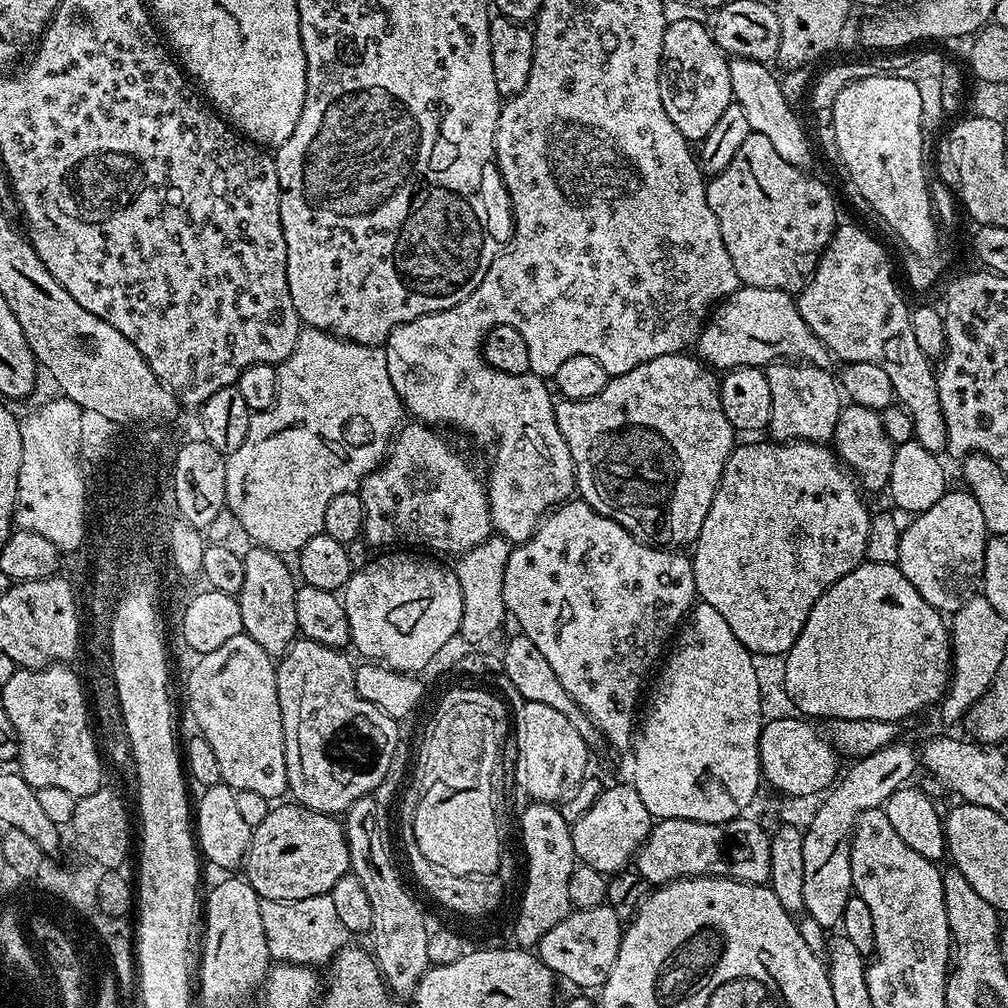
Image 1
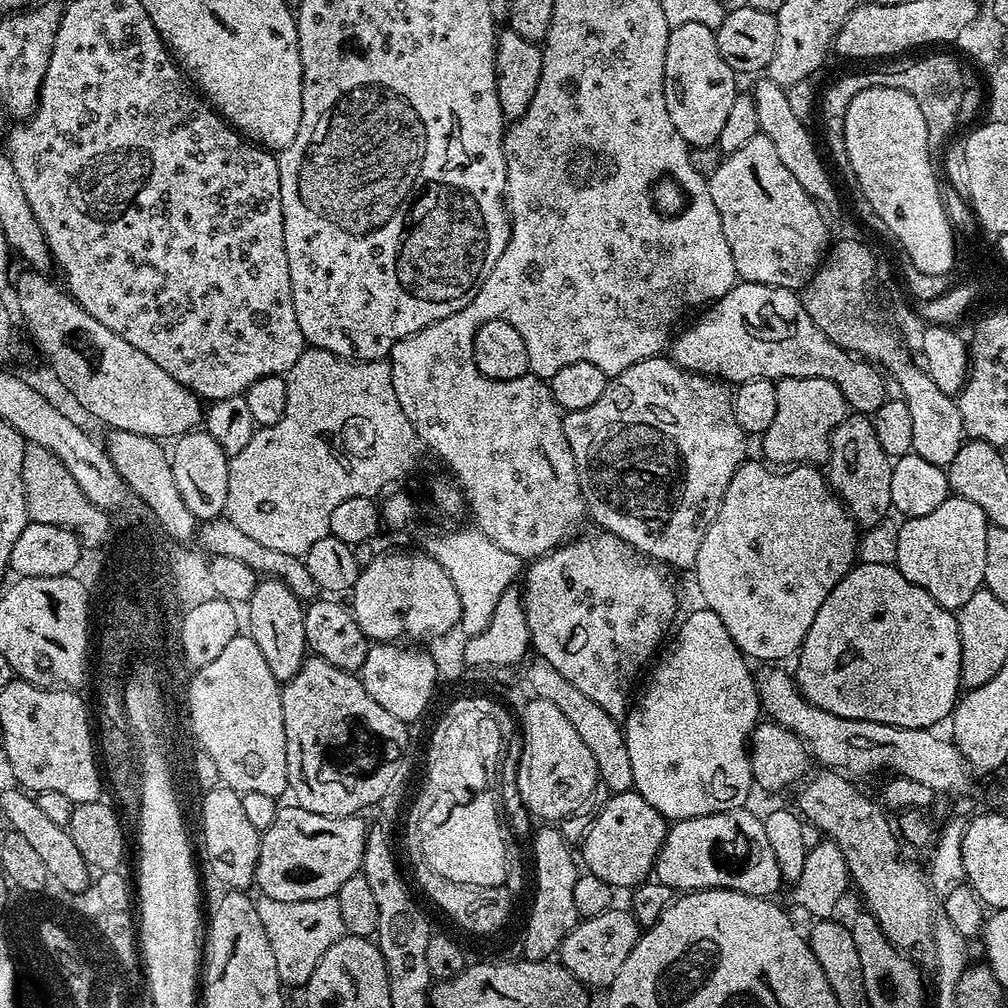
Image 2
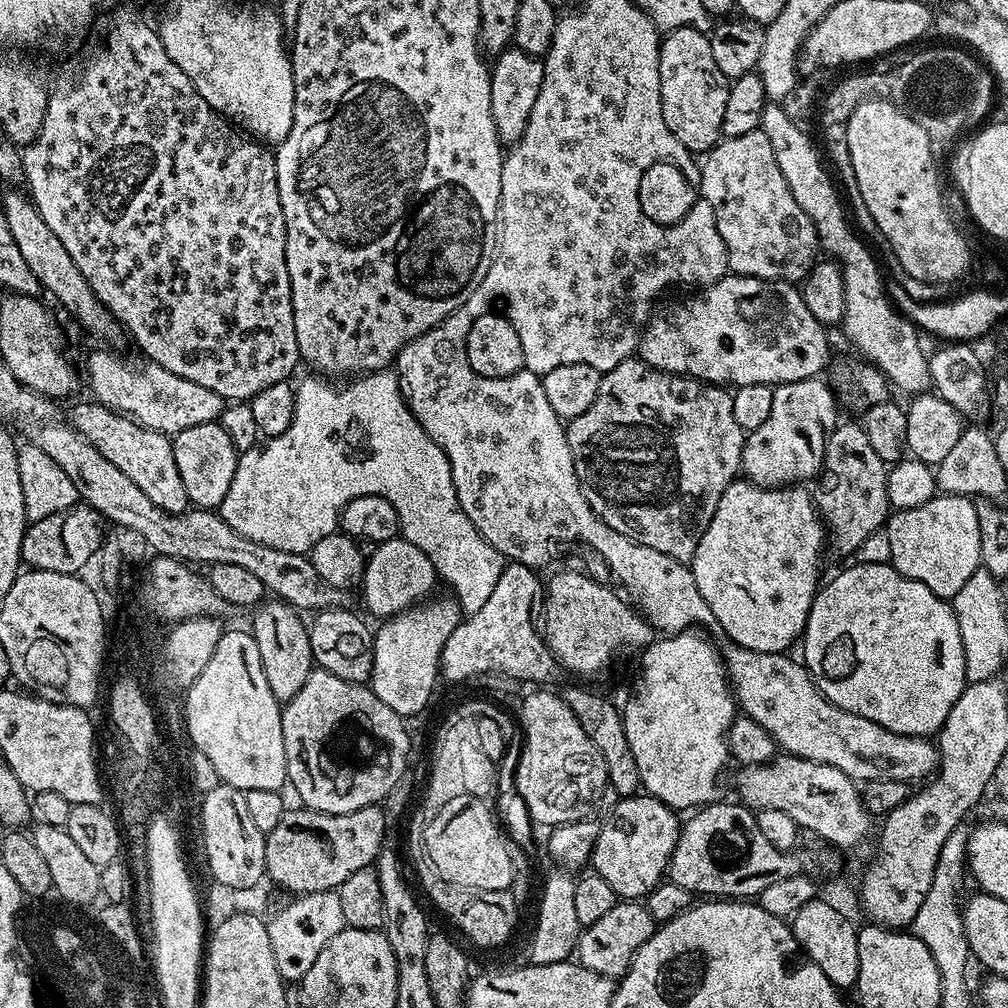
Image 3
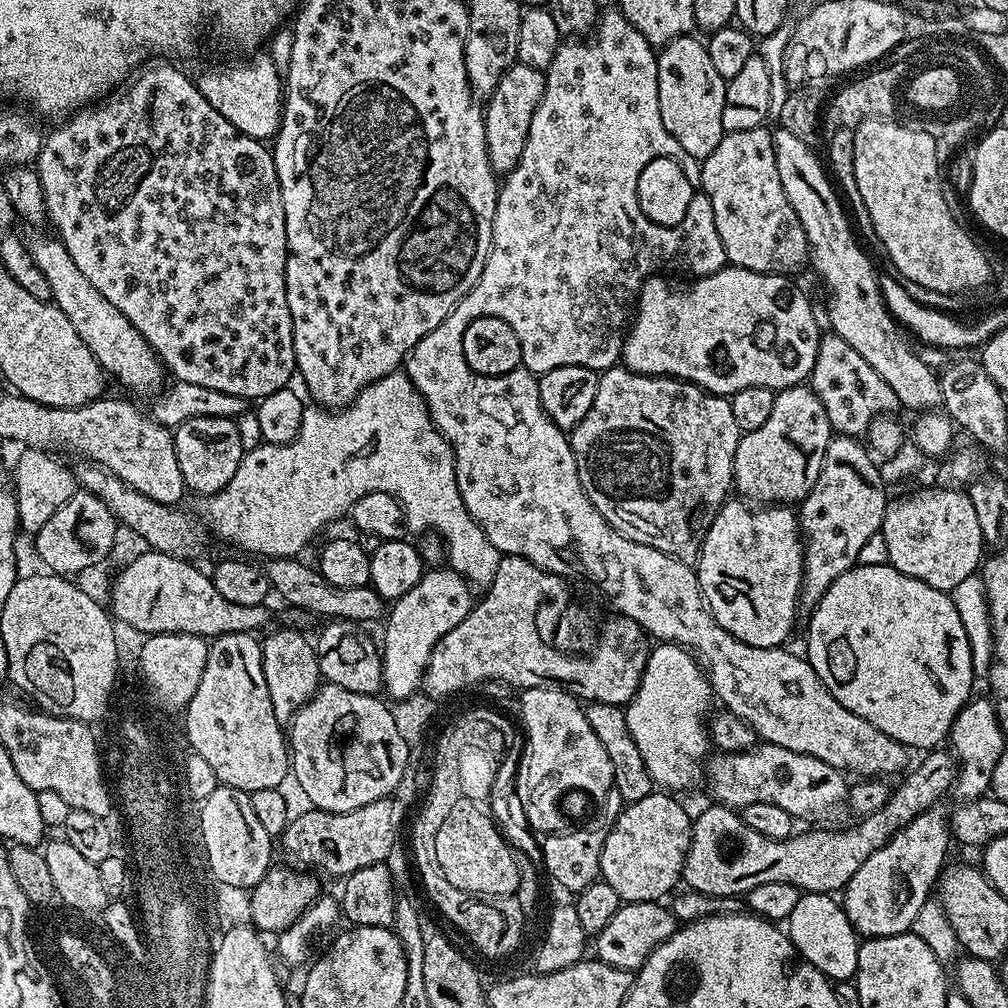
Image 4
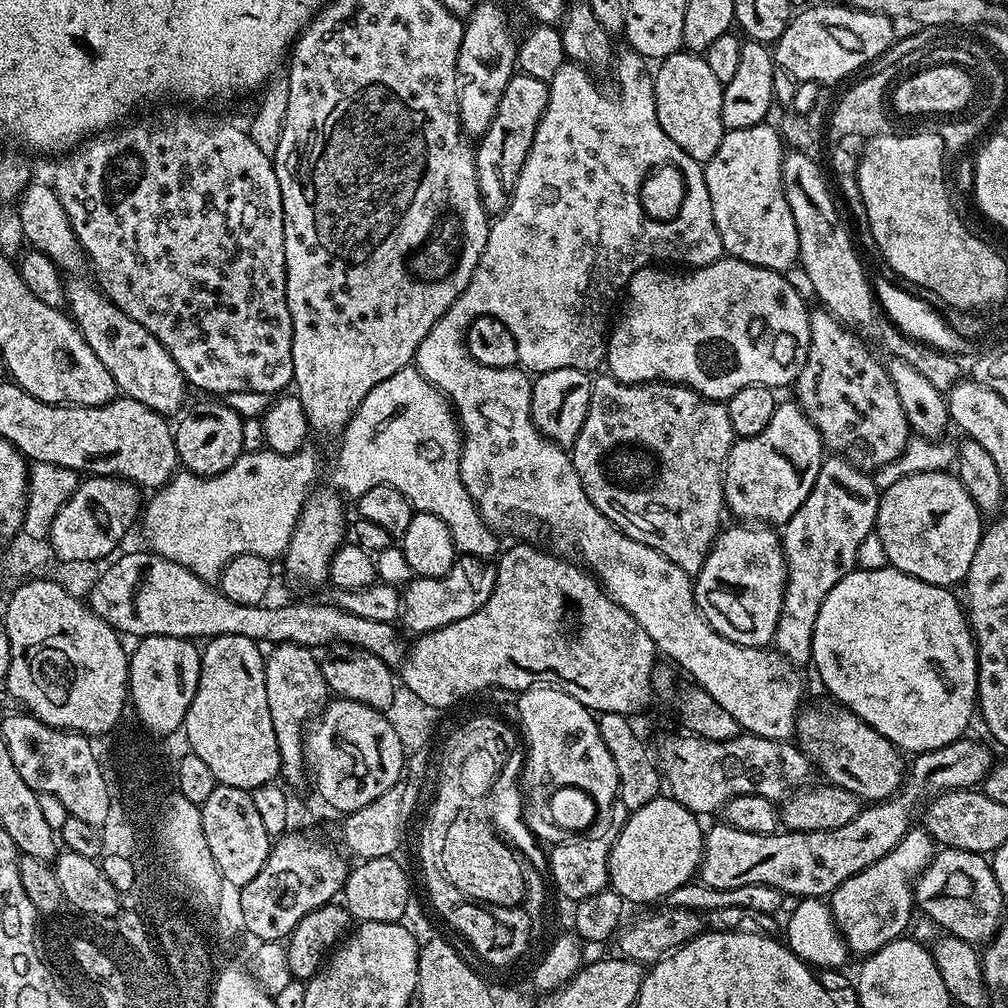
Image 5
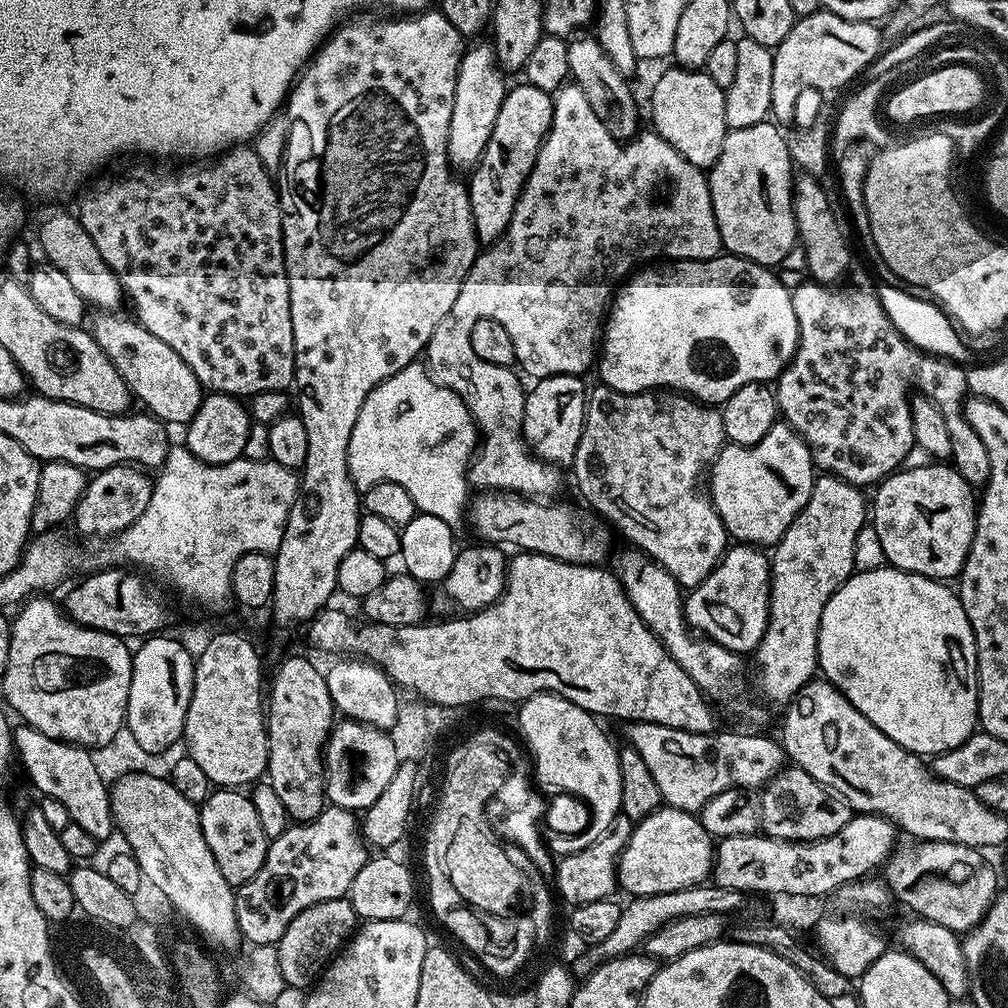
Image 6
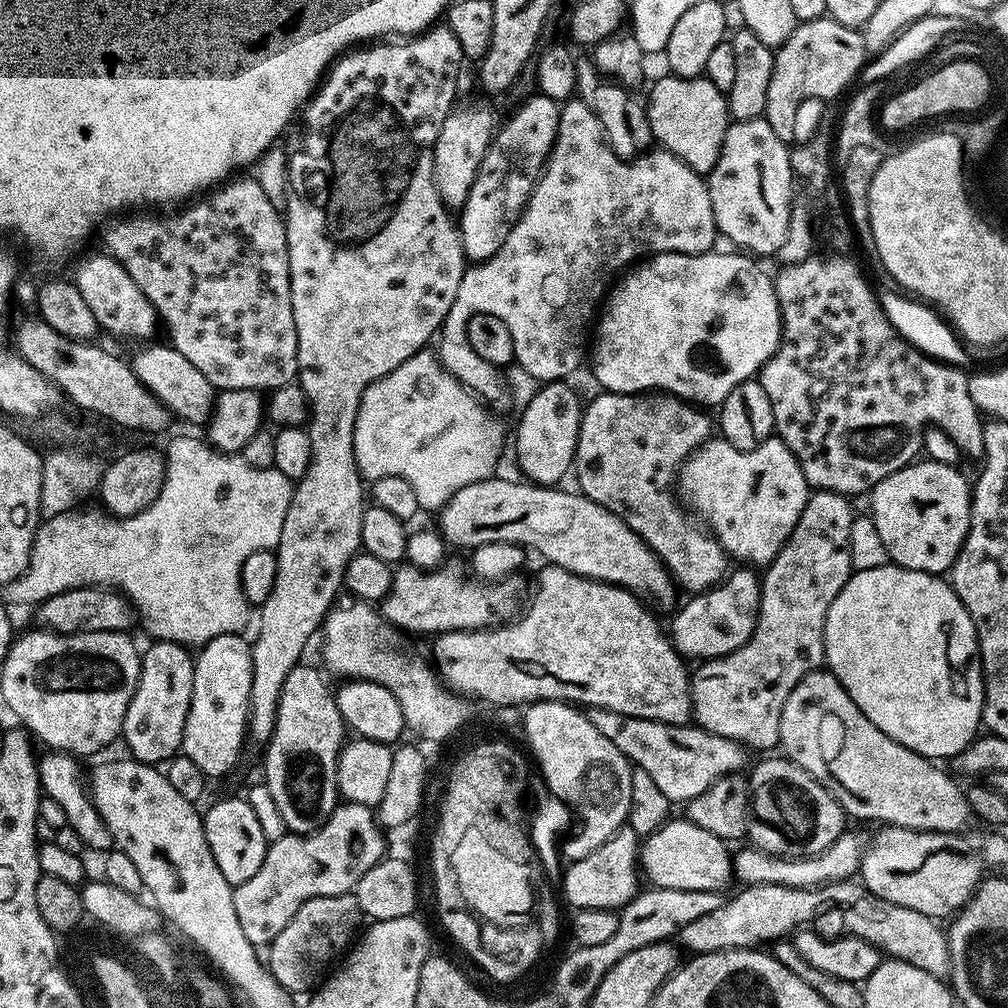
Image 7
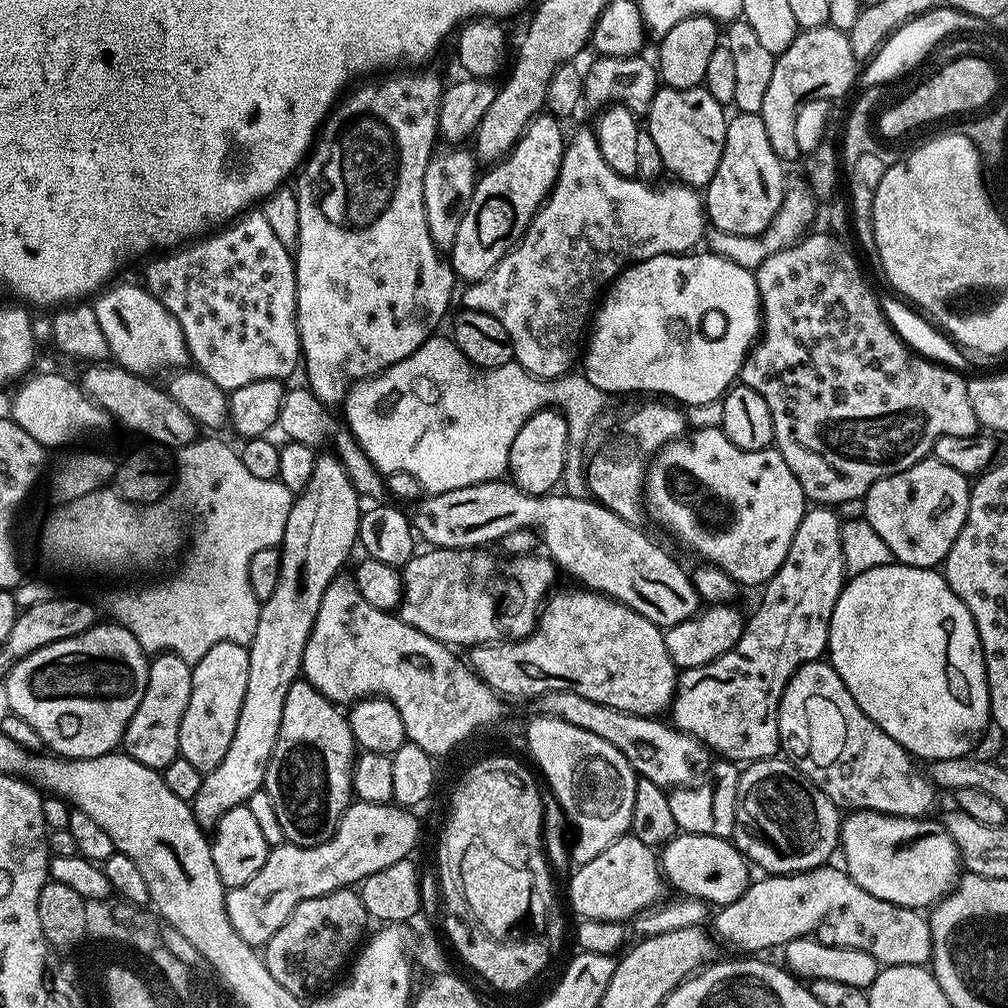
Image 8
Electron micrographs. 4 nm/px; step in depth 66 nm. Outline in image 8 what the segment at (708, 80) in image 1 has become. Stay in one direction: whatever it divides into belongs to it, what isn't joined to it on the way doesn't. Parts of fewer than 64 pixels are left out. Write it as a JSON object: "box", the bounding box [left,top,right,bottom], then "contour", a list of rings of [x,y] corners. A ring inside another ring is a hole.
{"box":[646,86,729,190],"contour":[[[667,86],[657,87],[654,98],[652,99],[652,104],[649,106],[646,113],[646,131],[650,139],[652,139],[652,147],[654,149],[655,155],[660,155],[660,160],[673,172],[675,179],[681,184],[688,184],[694,189],[704,190],[707,189],[710,178],[714,178],[714,170],[718,170],[718,162],[722,162],[722,150],[726,146],[726,130],[728,129],[729,117],[724,116],[726,112],[725,105],[720,104],[714,98],[714,94],[707,92],[704,87],[698,88],[670,88]]]}

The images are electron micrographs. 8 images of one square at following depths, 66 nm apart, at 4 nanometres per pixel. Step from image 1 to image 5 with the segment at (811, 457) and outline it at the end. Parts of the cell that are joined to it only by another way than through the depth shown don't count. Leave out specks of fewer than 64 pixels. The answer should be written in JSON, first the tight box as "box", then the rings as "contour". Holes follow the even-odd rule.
{"box":[694,526,788,648],"contour":[[[740,526],[744,528],[725,527],[717,536],[706,562],[700,572],[695,573],[694,587],[696,601],[702,614],[714,626],[722,638],[730,638],[743,648],[767,648],[776,639],[778,618],[782,614],[784,587],[788,581],[788,564],[784,560],[784,545],[781,537],[776,536],[768,526]]]}

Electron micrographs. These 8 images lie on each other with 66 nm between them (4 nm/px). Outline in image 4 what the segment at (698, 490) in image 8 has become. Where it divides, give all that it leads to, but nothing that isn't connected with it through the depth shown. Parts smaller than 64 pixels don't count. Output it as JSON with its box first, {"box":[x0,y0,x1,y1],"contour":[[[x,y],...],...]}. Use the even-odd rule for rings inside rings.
{"box":[732,384,833,506],"contour":[[[795,384],[793,388],[779,389],[770,418],[758,430],[750,430],[740,437],[732,471],[735,491],[740,491],[737,493],[744,498],[757,496],[760,500],[772,500],[768,502],[776,506],[792,506],[803,501],[814,482],[818,482],[826,446],[833,435],[828,412],[811,387]]]}

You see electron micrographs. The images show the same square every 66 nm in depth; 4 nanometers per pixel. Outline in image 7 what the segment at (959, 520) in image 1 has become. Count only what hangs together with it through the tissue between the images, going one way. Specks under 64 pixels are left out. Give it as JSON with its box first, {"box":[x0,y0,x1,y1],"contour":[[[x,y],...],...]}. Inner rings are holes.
{"box":[871,458,972,574],"contour":[[[920,458],[907,464],[902,470],[894,470],[894,474],[882,478],[882,482],[873,486],[871,493],[874,506],[871,518],[874,526],[878,526],[878,535],[882,537],[882,543],[886,545],[891,563],[899,564],[901,568],[933,574],[944,574],[951,569],[968,533],[972,513],[970,480],[967,480],[959,472],[960,470],[959,467],[943,464],[937,460]]]}

